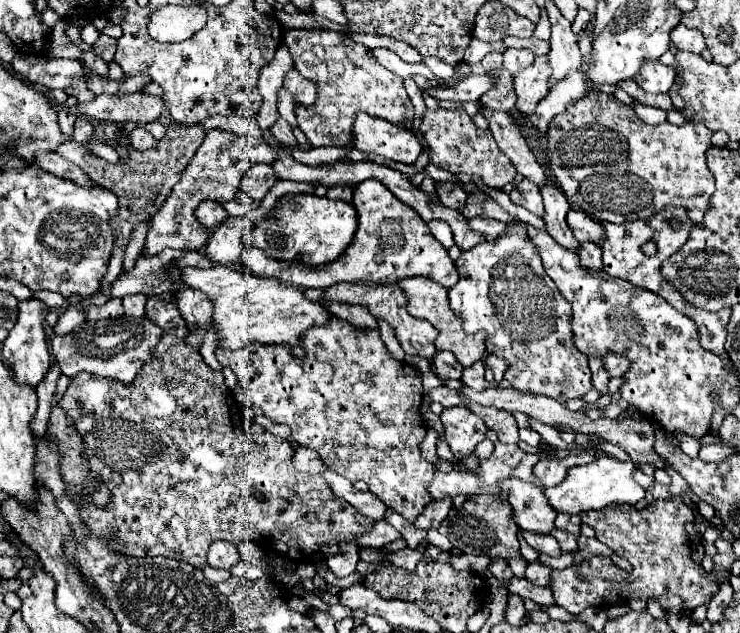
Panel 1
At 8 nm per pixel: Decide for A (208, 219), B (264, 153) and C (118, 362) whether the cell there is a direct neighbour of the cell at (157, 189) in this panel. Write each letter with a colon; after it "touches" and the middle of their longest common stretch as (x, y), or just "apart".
A: apart
B: touches (179, 178)
C: touches (71, 330)

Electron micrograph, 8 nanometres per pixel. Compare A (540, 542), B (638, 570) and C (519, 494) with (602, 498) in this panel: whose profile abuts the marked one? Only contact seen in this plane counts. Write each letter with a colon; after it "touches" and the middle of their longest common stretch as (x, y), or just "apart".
A: apart
B: touches (607, 506)
C: touches (549, 502)

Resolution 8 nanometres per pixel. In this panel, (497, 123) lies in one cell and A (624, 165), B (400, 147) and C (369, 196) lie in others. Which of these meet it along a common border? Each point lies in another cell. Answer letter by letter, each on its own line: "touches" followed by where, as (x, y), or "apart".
A: touches (546, 171)
B: apart
C: apart

